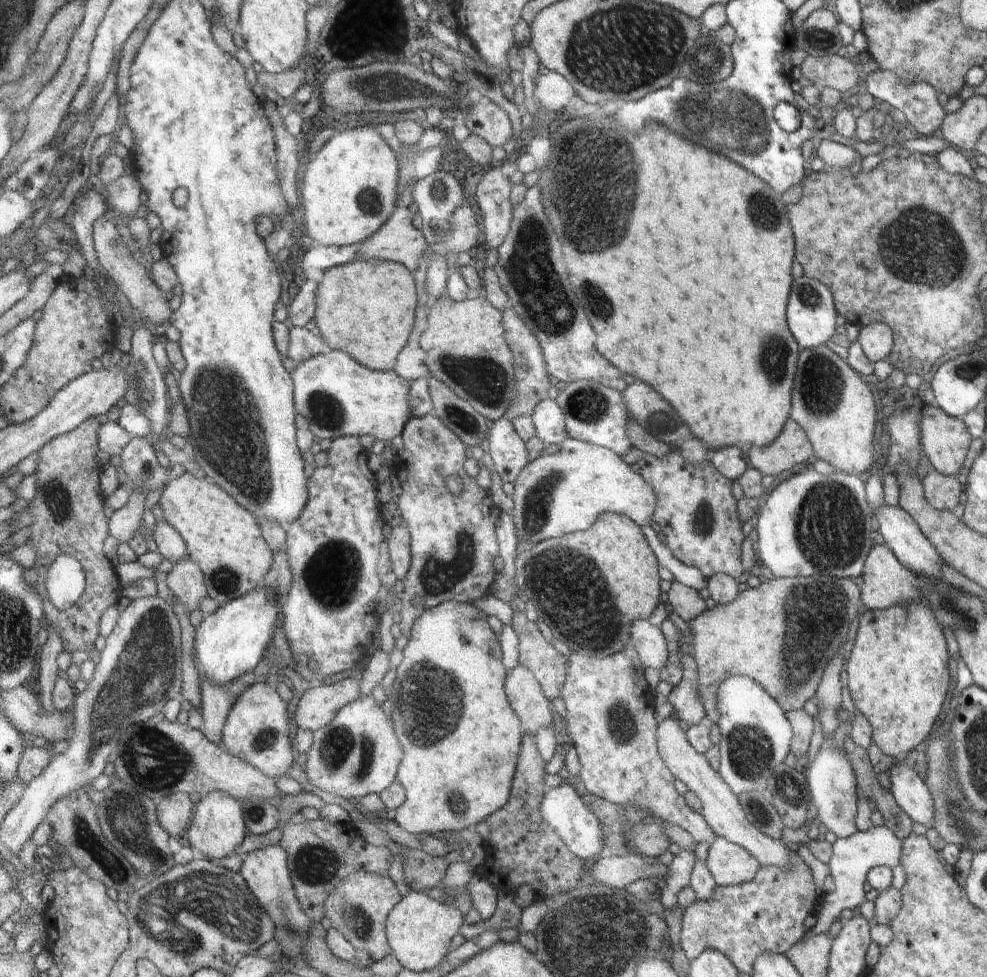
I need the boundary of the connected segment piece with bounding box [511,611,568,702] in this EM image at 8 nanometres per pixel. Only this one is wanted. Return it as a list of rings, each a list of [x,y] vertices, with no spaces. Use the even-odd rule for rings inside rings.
[[[514,612],[511,626],[519,641],[519,664],[533,672],[541,691],[550,702],[560,697],[568,657],[554,649],[540,633],[538,625],[529,621],[523,612]]]

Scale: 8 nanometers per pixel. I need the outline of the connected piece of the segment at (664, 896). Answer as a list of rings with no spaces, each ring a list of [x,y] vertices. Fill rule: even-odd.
[[[681,849],[669,864],[669,873],[660,882],[660,900],[665,910],[675,906],[678,892],[689,886],[694,865],[695,856],[686,849]]]

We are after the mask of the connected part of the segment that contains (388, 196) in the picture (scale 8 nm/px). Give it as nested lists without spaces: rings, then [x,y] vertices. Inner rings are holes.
[[[362,125],[338,132],[327,140],[310,160],[302,178],[302,210],[304,231],[309,242],[320,245],[355,245],[363,243],[383,226],[395,212],[398,202],[398,162],[390,146],[372,125]]]

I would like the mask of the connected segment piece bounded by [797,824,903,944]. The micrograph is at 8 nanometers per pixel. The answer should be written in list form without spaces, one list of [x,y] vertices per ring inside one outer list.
[[[884,824],[872,825],[865,831],[858,830],[849,837],[838,837],[832,844],[832,856],[828,863],[835,890],[824,896],[824,902],[816,913],[816,925],[797,943],[802,944],[809,935],[826,934],[832,923],[841,917],[841,912],[845,908],[854,910],[856,906],[860,906],[865,901],[864,884],[866,884],[869,870],[878,865],[886,865],[893,869],[900,863],[902,845],[901,838]]]

